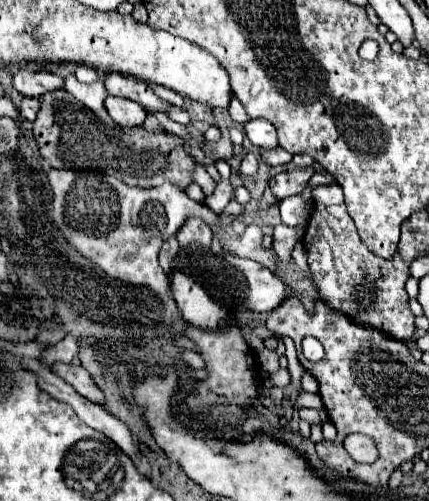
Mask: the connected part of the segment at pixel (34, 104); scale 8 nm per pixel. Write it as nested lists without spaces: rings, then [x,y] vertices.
[[[24,97],[22,99],[22,105],[20,105],[20,113],[28,119],[28,121],[34,121],[36,119],[36,113],[40,109],[40,99],[32,99],[32,97]]]

